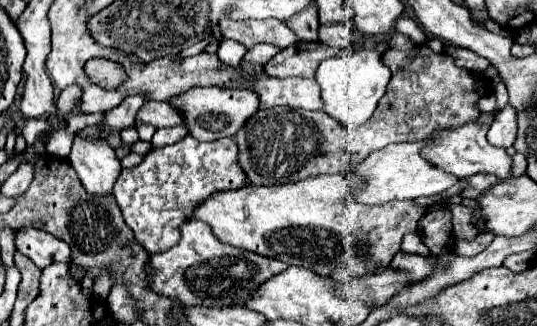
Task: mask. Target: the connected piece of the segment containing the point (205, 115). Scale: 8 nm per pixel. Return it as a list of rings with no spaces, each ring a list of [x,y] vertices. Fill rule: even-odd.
[[[208,86],[208,88],[192,88],[188,94],[182,94],[182,98],[172,98],[170,104],[182,112],[182,120],[186,124],[186,130],[190,136],[202,140],[202,142],[212,142],[216,138],[226,138],[236,134],[242,124],[260,108],[260,98],[252,90],[244,88],[218,88],[218,86]]]

